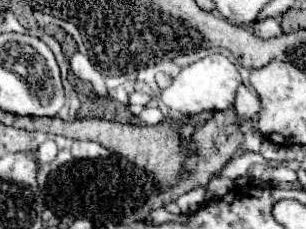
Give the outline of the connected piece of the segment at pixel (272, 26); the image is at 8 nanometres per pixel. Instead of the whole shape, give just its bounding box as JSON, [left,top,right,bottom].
[253,19,283,39]

